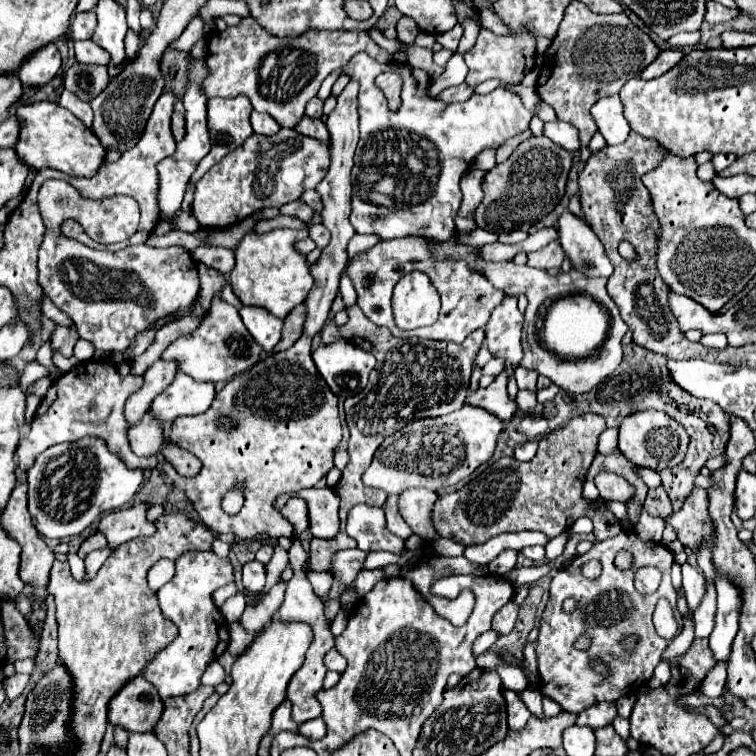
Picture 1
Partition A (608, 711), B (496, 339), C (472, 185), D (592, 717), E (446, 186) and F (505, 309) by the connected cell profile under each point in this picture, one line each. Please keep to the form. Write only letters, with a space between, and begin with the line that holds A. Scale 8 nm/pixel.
A D
B F
C
E

